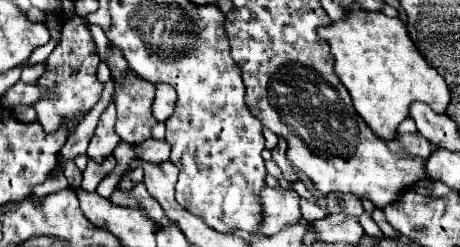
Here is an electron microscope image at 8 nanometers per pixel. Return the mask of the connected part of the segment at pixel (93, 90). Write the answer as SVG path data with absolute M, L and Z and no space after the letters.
M75 16L73 20L67 20L63 24L61 40L55 46L53 56L47 58L47 70L39 78L39 82L43 86L47 86L49 90L53 90L55 96L43 98L33 106L37 112L39 124L47 132L59 130L61 118L65 118L69 122L69 132L73 132L77 122L83 120L83 114L87 114L97 104L97 100L101 98L101 92L103 92L103 84L95 76L97 66L99 66L99 58L97 58L95 44L91 40L91 32L89 32L87 24L79 16Z

